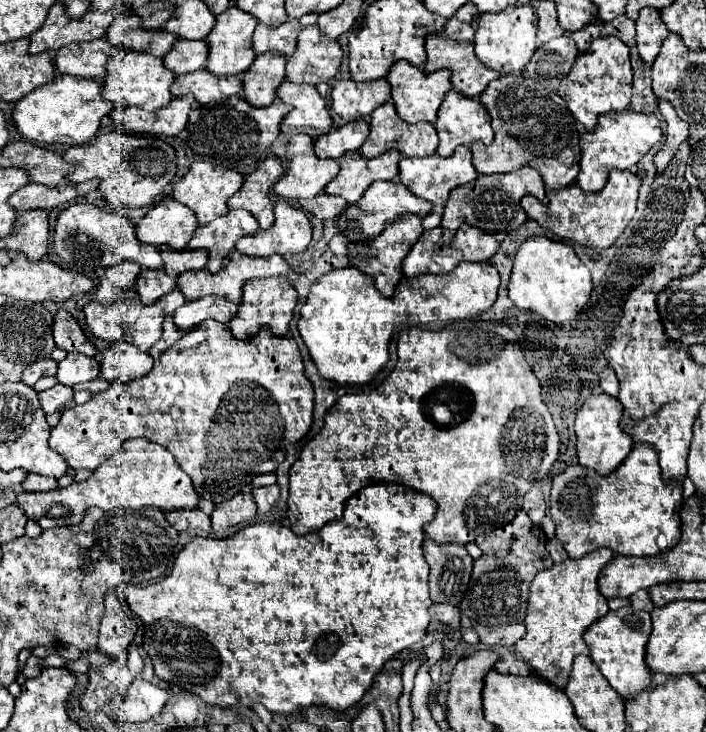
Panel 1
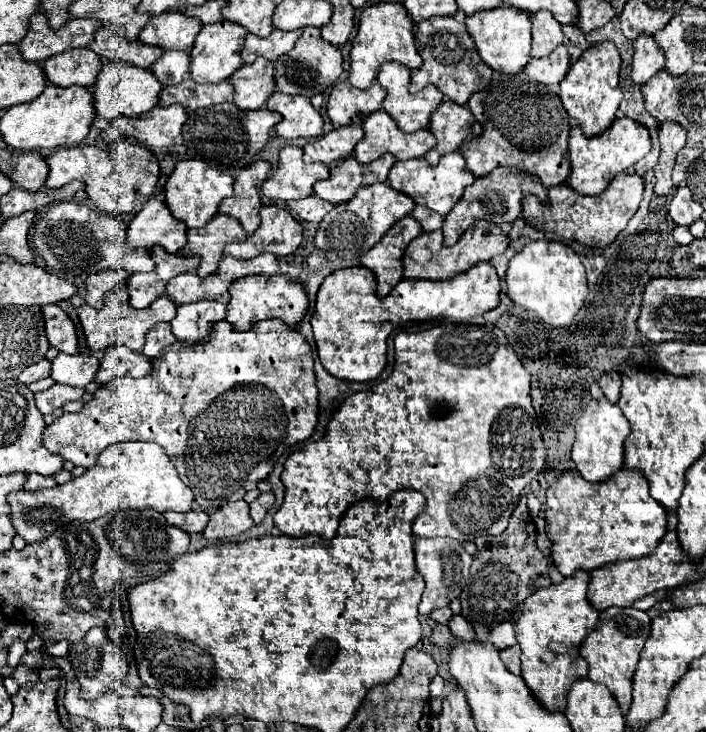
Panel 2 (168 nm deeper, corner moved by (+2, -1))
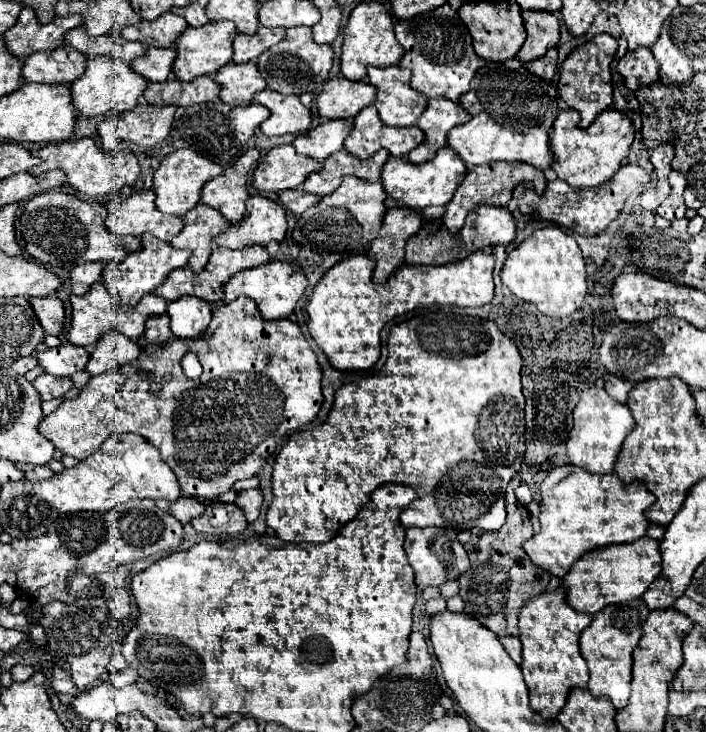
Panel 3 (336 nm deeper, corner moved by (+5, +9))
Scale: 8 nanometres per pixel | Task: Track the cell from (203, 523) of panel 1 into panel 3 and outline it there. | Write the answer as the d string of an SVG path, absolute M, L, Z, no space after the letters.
M180 496L176 502L170 502L168 504L168 512L180 520L182 524L188 524L190 520L202 516L202 512L206 510L204 502L200 502L198 498L192 498L192 496Z

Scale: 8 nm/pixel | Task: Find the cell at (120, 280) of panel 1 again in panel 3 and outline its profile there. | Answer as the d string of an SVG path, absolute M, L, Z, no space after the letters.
M88 262L88 264L80 264L74 266L70 270L70 282L72 282L72 294L76 296L84 296L88 292L88 288L100 280L102 274L102 264L100 262Z

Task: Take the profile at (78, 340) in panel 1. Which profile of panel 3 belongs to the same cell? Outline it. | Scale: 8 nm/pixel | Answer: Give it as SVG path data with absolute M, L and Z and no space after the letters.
M46 296L46 298L30 298L28 300L32 310L36 312L42 328L46 334L58 336L64 326L64 306L58 296Z

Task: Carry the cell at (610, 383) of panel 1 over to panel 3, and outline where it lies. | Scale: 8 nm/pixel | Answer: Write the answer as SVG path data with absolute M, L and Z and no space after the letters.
M610 374L606 376L606 392L608 392L614 400L626 404L628 394L630 394L630 388L634 388L634 384L630 384L628 380L622 380L622 378L610 376Z

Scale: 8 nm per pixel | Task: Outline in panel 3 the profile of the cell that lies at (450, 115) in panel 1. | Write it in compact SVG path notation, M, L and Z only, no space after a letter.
M430 98L426 110L418 118L416 126L424 132L424 142L416 146L408 154L408 162L422 164L436 156L436 150L446 146L446 134L458 124L466 124L470 120L470 114L452 100L444 98Z

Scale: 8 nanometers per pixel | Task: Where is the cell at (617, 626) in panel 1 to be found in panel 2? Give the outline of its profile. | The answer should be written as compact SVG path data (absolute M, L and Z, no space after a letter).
M611 606L609 610L601 612L597 626L585 636L585 640L579 646L581 656L589 664L589 680L605 684L615 696L615 700L619 702L623 714L627 714L631 706L633 674L639 662L643 644L649 638L649 630L651 630L651 618L647 616L647 612L639 612L635 608Z

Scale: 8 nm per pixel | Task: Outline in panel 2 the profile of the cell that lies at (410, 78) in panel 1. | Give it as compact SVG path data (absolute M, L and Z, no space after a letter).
M385 62L379 70L377 82L387 90L387 98L383 102L383 108L387 110L387 114L397 122L397 126L405 132L415 132L419 128L429 128L431 122L431 114L433 110L437 110L437 106L443 100L441 90L437 90L435 86L425 86L421 92L411 94L409 92L409 84L411 84L411 72L405 70L405 66L397 64L397 62Z

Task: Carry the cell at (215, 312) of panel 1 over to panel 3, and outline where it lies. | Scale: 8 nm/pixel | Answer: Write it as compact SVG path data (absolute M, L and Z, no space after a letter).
M182 296L168 304L170 330L176 338L198 338L208 328L212 318L212 306L194 296Z

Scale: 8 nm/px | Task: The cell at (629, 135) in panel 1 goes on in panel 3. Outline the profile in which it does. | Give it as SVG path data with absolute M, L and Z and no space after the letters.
M562 110L552 124L550 146L554 154L552 170L572 188L592 188L614 176L614 172L624 164L630 144L634 142L632 120L618 110L602 112L590 128L578 128L578 116L574 110Z

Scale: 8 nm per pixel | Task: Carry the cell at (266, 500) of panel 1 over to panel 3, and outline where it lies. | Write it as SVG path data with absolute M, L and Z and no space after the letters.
M256 488L256 490L246 490L246 492L240 492L234 500L234 504L238 504L238 508L242 508L244 516L248 522L254 522L260 514L260 504L262 504L262 492Z

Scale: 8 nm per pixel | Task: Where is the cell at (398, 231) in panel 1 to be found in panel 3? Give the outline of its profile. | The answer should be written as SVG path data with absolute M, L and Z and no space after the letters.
M390 208L382 218L378 238L372 242L376 260L374 282L384 284L400 266L404 266L404 246L410 236L422 228L422 218L410 208Z

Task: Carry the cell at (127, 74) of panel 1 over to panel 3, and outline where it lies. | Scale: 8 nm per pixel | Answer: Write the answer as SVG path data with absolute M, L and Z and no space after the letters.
M94 56L88 60L84 74L70 84L70 96L80 116L114 116L118 112L128 112L134 108L146 86L148 82L142 80L142 76L122 60L114 60L110 56Z

